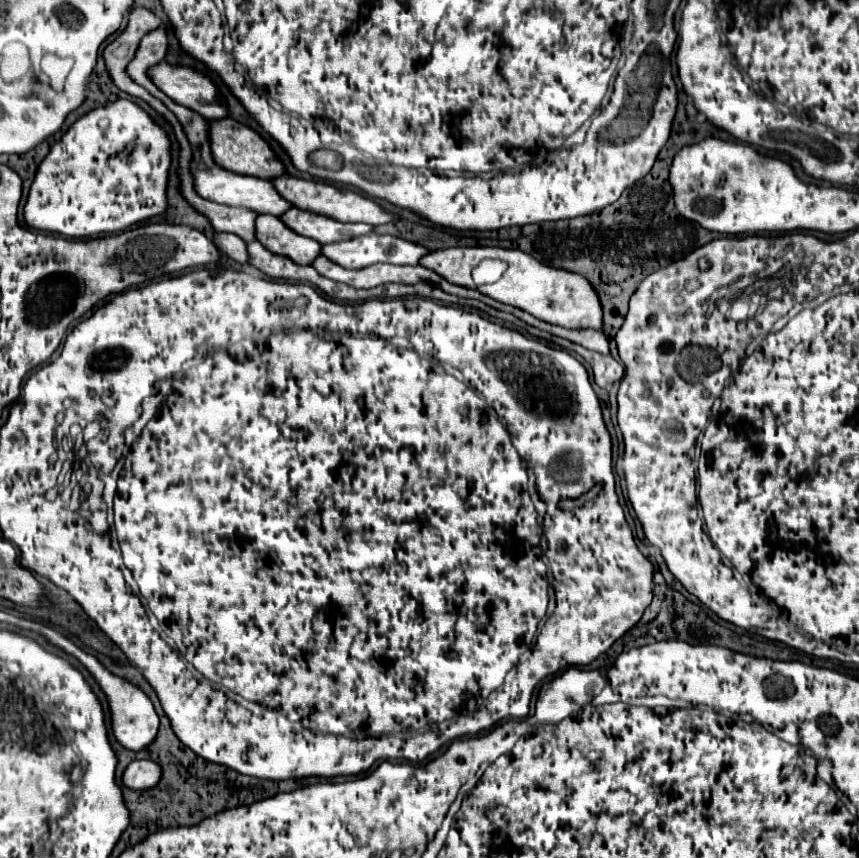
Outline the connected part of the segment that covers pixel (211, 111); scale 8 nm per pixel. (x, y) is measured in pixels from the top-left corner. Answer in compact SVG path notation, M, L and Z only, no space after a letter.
M158 63L148 69L148 77L172 101L192 109L204 119L226 117L226 107L220 101L218 89L208 75L198 73L190 67L174 67L168 63Z

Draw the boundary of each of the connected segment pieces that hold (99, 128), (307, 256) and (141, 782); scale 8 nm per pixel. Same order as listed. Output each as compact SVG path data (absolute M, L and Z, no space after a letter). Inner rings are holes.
M118 99L106 107L98 107L90 113L86 113L84 117L80 117L64 135L62 139L52 145L50 153L46 155L46 159L40 163L38 167L38 173L36 173L36 179L30 187L30 195L28 195L28 203L24 207L24 217L26 217L26 223L32 225L34 229L40 229L40 231L48 231L48 233L58 233L62 237L68 237L68 239L80 239L80 237L96 237L96 235L104 235L104 233L120 233L128 227L132 227L134 223L138 221L144 221L152 215L158 215L158 213L164 213L166 211L166 181L168 181L168 169L170 169L170 141L168 141L168 135L138 107L134 105L132 101L126 101L126 99ZM132 145L132 151L126 155L126 147Z
M256 217L256 239L272 253L290 257L298 265L310 265L320 255L320 243L290 231L278 217Z
M142 759L142 761L132 761L124 775L122 775L122 783L130 789L136 791L144 791L154 787L160 781L160 765L150 761L150 759Z

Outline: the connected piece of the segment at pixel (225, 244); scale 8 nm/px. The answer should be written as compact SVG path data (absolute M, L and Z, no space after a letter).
M214 233L214 243L230 259L234 259L238 263L246 263L248 261L246 243L240 237L236 237L234 233Z

